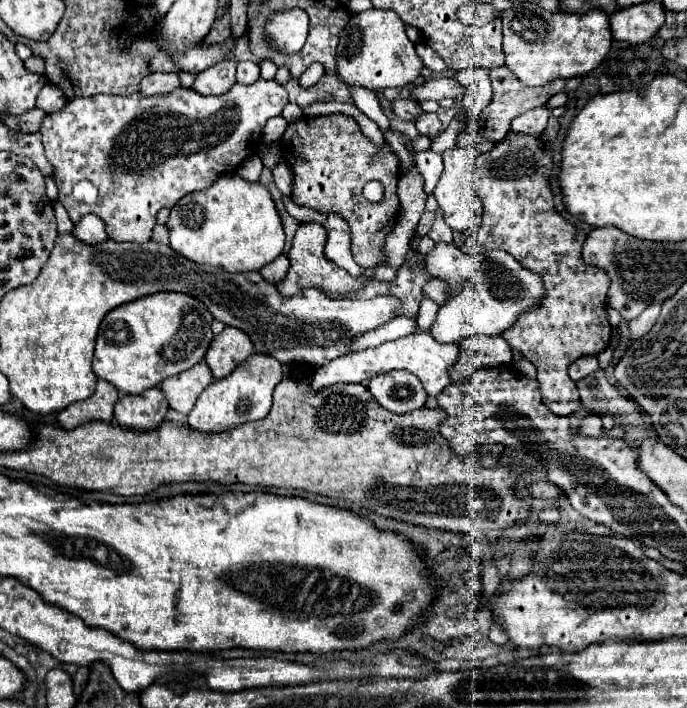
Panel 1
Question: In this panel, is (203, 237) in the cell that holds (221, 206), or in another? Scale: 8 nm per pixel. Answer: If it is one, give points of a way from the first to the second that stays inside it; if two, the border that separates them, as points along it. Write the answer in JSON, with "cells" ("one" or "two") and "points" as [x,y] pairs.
{"cells":"one","points":[[213,227]]}

